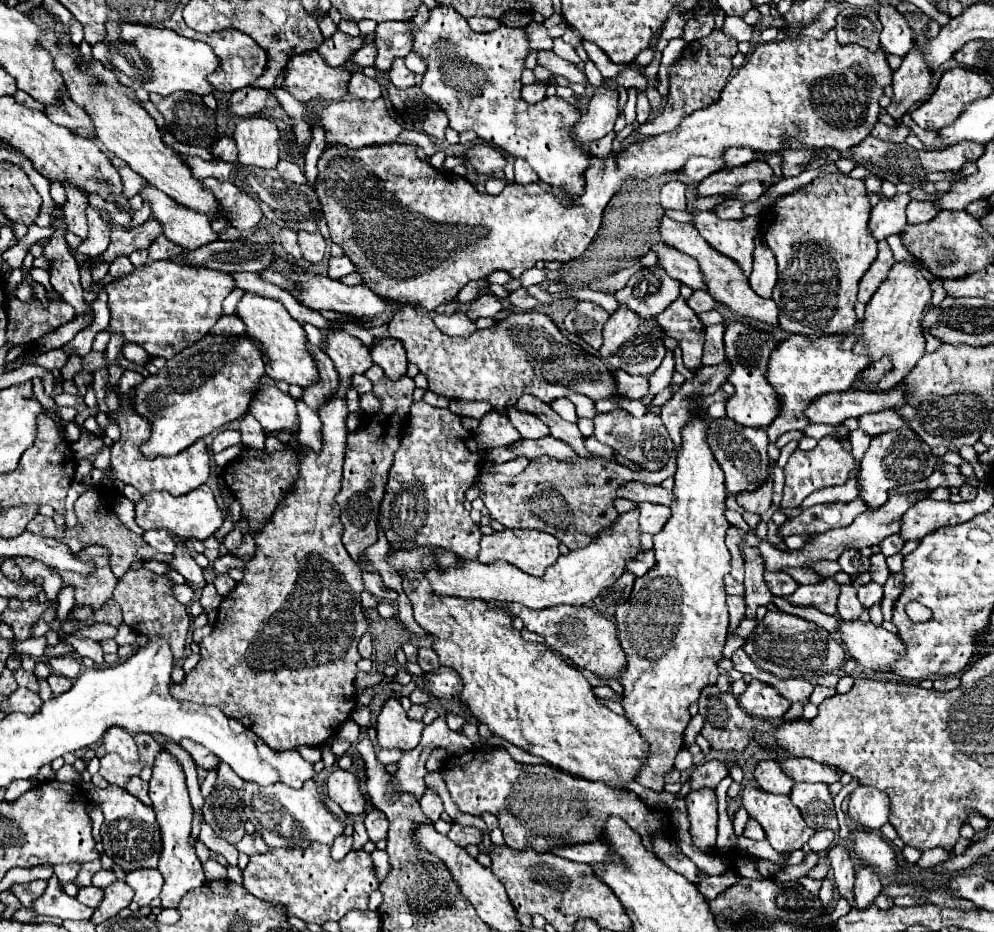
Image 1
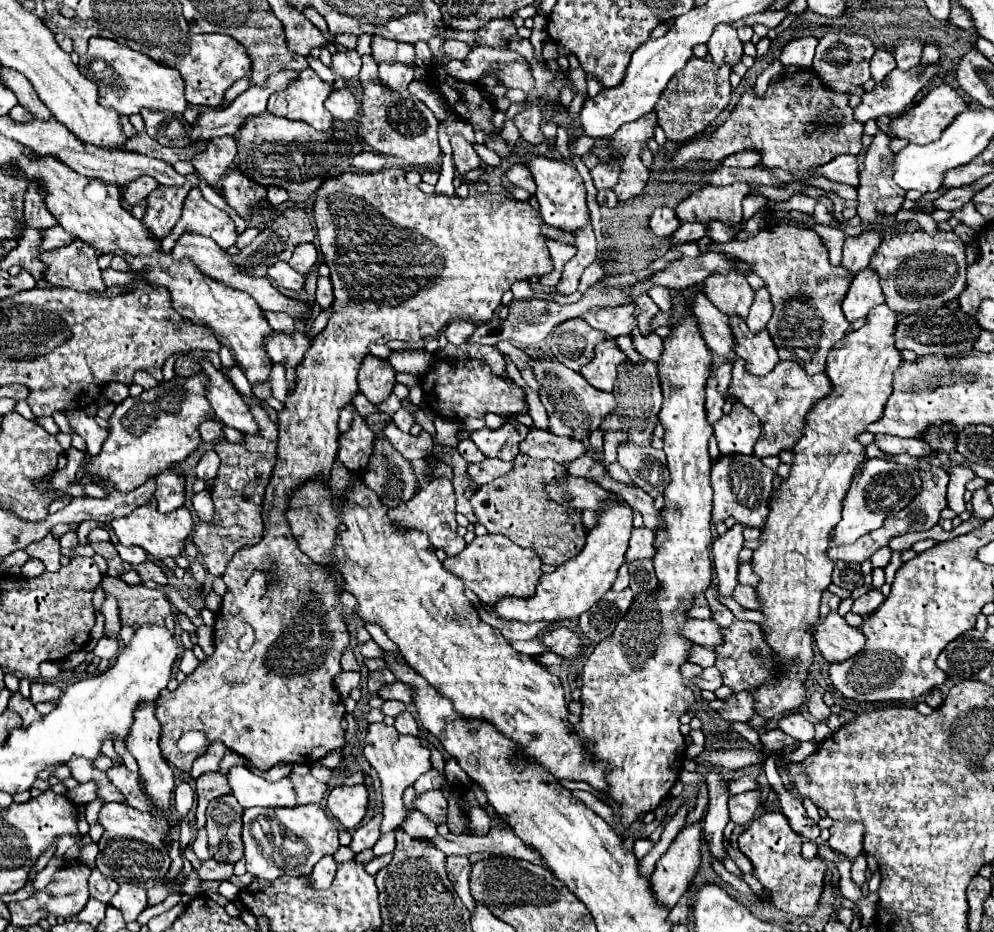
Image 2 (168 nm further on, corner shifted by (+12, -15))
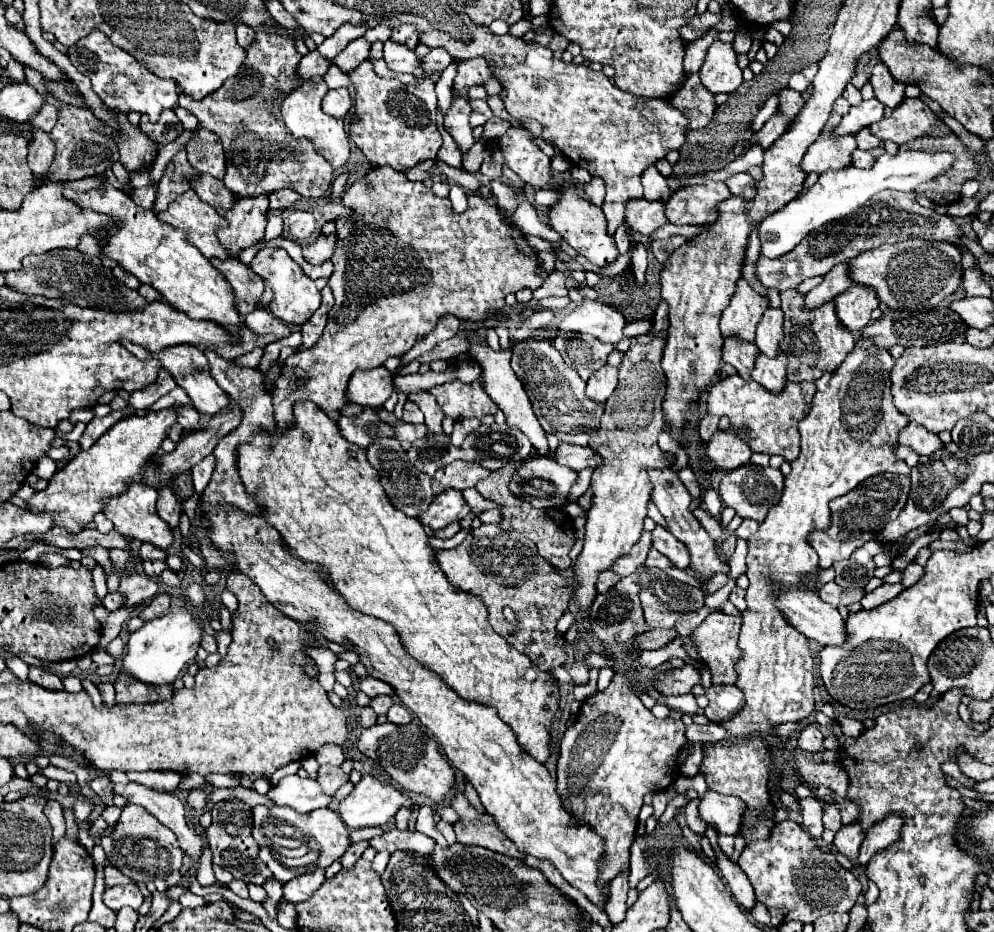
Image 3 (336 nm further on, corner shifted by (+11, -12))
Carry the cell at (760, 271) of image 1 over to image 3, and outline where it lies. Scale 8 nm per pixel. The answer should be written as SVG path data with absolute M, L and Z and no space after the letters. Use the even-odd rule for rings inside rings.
M768 307L758 331L756 331L756 345L758 349L768 355L768 357L776 357L780 353L780 341L782 341L782 311L780 309L772 309Z

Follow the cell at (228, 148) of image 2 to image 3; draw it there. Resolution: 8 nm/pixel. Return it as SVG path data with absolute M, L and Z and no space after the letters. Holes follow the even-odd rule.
M200 129L190 143L186 143L188 161L198 173L208 173L216 179L222 179L226 173L226 157L222 151L220 137Z

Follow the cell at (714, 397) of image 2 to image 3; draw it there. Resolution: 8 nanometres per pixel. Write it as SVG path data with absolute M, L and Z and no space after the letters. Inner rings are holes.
M706 413L706 415L702 417L702 421L700 421L700 425L698 425L702 443L708 443L708 441L712 439L712 435L714 435L716 429L718 429L718 421L720 421L720 419L718 419L716 415L710 415L710 413Z

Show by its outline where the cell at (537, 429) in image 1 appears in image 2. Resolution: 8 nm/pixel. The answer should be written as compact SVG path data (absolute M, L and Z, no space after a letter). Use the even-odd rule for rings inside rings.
M531 428L527 438L519 444L519 452L527 454L531 458L537 458L537 460L551 458L557 464L565 464L565 462L585 454L585 448L575 438L561 438L551 432Z

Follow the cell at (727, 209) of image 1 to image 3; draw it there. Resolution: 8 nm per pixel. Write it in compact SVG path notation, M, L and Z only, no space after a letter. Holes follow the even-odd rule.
M668 237L668 239L662 239L662 241L652 241L652 253L654 253L654 257L656 257L660 263L664 263L664 261L668 259L668 255L670 255L674 249L682 247L686 241L688 241L686 237Z

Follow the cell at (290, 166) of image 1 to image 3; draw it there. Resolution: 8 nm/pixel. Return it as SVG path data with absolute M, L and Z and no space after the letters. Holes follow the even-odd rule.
M284 189L284 191L278 191L278 193L270 195L268 199L270 199L270 209L282 211L282 209L292 207L292 205L300 199L300 195L298 195L298 193L292 193L292 191L288 191L288 189Z

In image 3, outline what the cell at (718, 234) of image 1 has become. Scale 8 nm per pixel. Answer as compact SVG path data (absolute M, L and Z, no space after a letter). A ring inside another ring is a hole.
M744 279L738 281L736 293L720 319L722 337L738 337L754 343L754 333L762 313L768 309L768 299L758 295Z

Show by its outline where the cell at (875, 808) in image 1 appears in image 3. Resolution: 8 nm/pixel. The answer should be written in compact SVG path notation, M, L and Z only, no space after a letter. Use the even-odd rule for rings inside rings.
M854 823L854 825L844 825L844 827L836 833L834 847L836 847L842 855L846 855L850 861L856 863L856 859L858 859L858 849L860 849L860 845L862 845L862 841L864 841L864 835L866 835L866 831L862 829L862 825L858 825L858 823Z

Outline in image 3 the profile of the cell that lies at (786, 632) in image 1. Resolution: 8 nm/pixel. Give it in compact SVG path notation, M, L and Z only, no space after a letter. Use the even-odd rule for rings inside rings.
M714 611L690 633L700 659L712 671L714 685L734 685L736 681L734 665L740 657L736 647L738 621L740 617Z

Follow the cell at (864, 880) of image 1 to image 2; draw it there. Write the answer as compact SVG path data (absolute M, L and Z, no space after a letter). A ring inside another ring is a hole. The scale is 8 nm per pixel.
M861 854L855 862L853 862L853 866L851 866L851 880L861 888L861 886L865 886L865 882L867 882L867 862L865 862L865 856Z

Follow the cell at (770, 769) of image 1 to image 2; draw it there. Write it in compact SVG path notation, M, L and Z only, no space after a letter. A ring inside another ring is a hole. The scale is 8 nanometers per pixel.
M759 790L735 794L729 798L729 816L735 824L747 824L753 820L759 804L761 804L761 792Z

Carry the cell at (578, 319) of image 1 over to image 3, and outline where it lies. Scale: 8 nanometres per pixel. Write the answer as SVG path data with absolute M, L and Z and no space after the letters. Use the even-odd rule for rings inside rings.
M572 335L572 337L558 337L554 347L564 357L564 363L578 371L578 375L588 381L592 373L596 373L602 365L606 365L608 355L612 353L610 343L600 343L588 335Z

